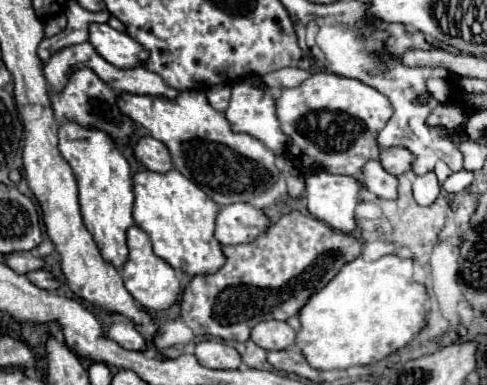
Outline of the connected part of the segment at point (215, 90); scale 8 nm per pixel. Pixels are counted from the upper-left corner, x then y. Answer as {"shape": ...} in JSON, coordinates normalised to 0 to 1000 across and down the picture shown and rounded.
{"shape":[[[439,221],[423,236],[423,252],[444,288],[460,288],[472,262],[472,226],[468,221]]]}

